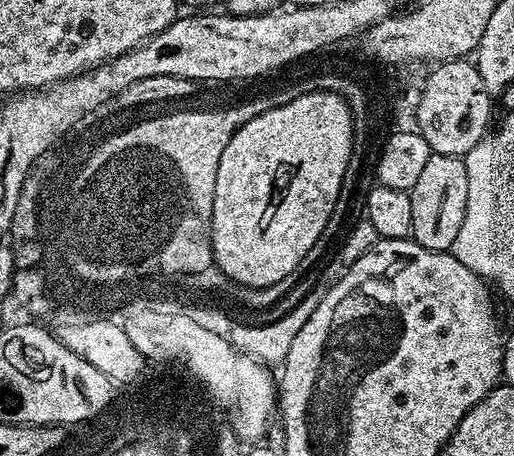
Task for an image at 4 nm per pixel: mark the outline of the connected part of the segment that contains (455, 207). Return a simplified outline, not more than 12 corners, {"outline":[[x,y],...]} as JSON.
{"outline":[[432,154],[410,192],[411,238],[451,252],[466,217],[463,158]]}

